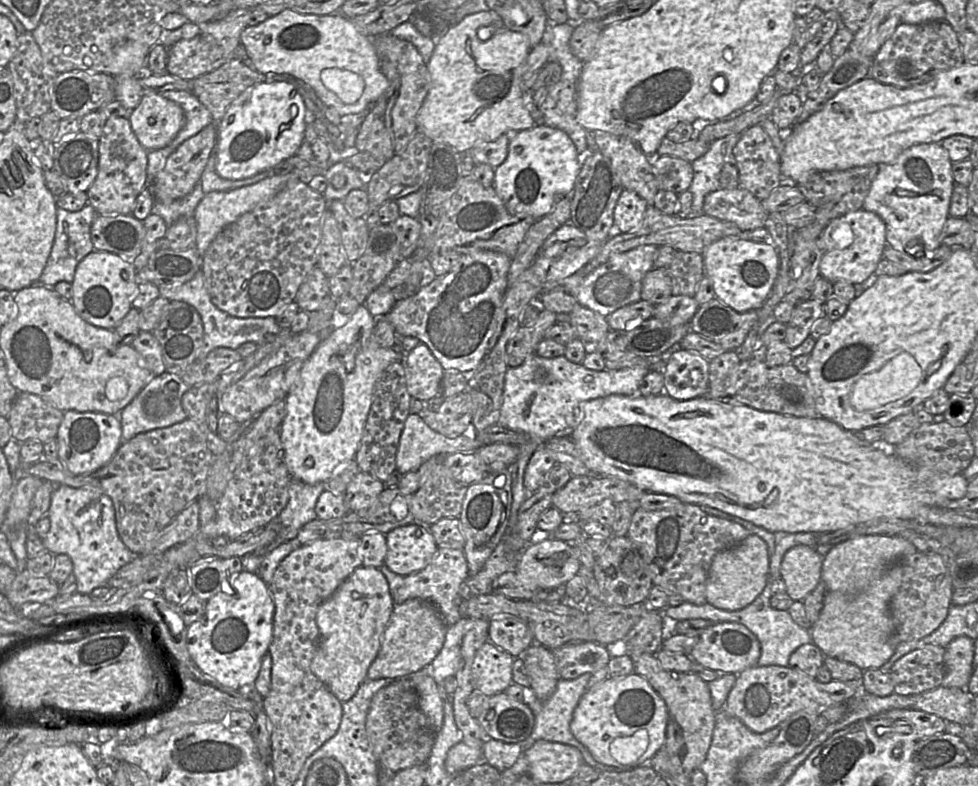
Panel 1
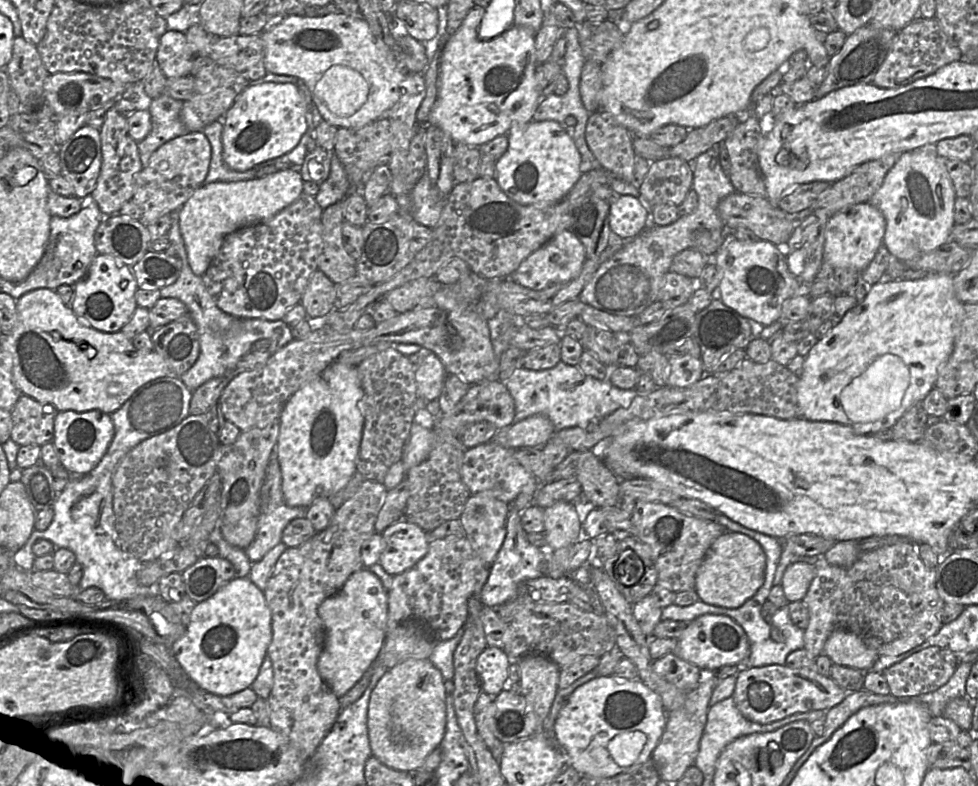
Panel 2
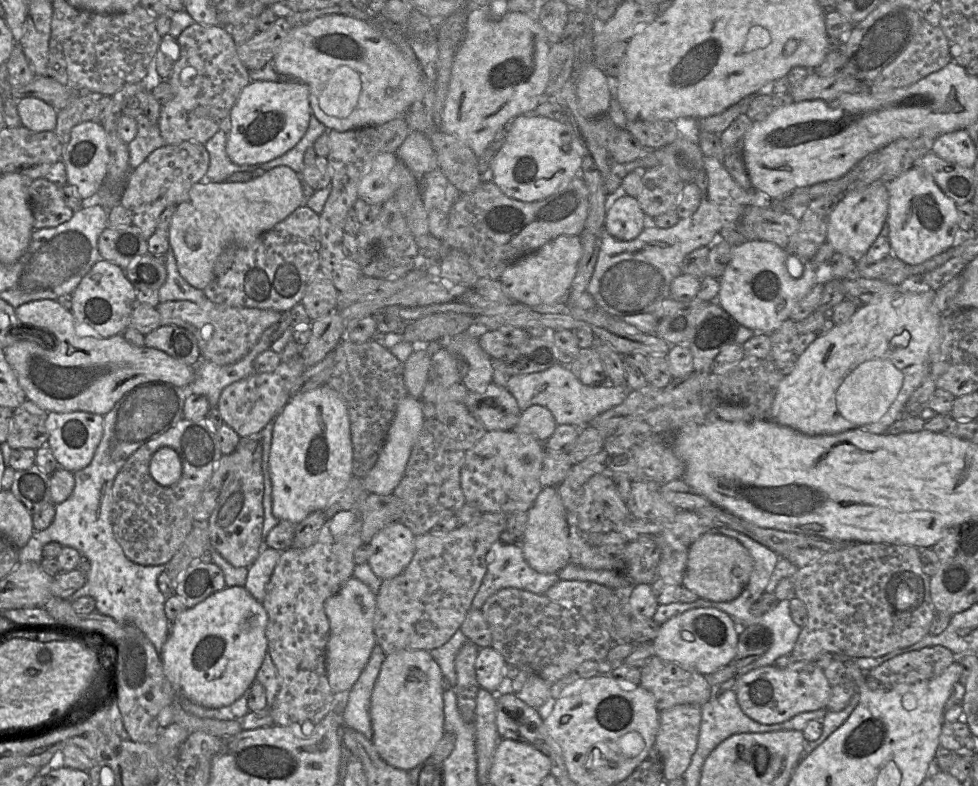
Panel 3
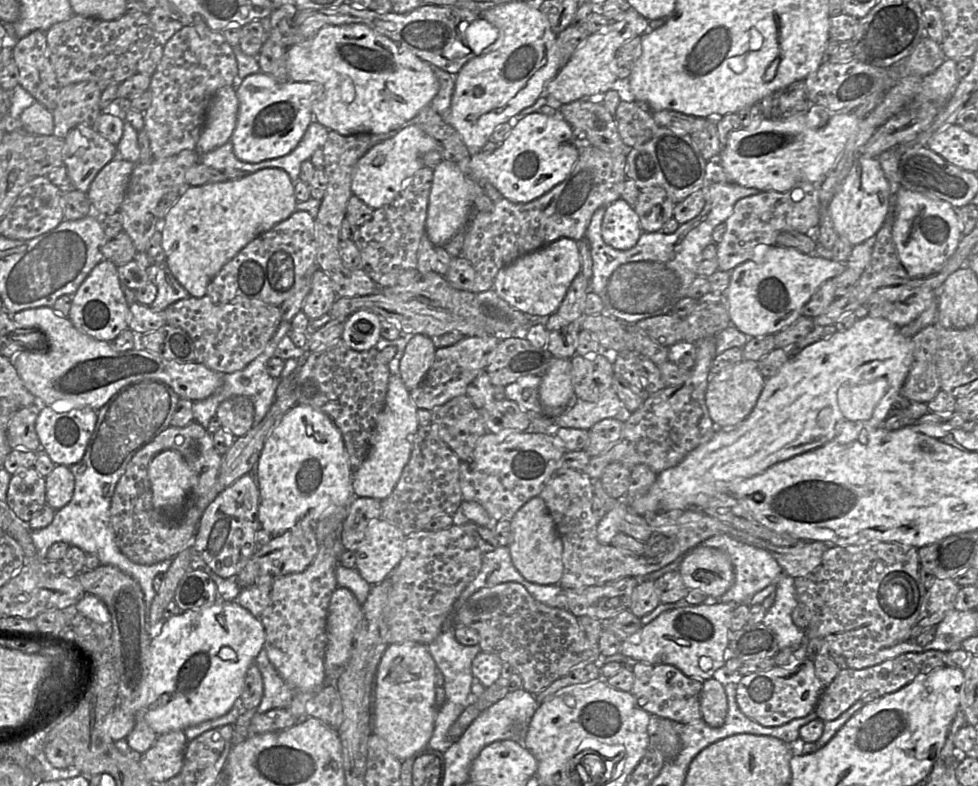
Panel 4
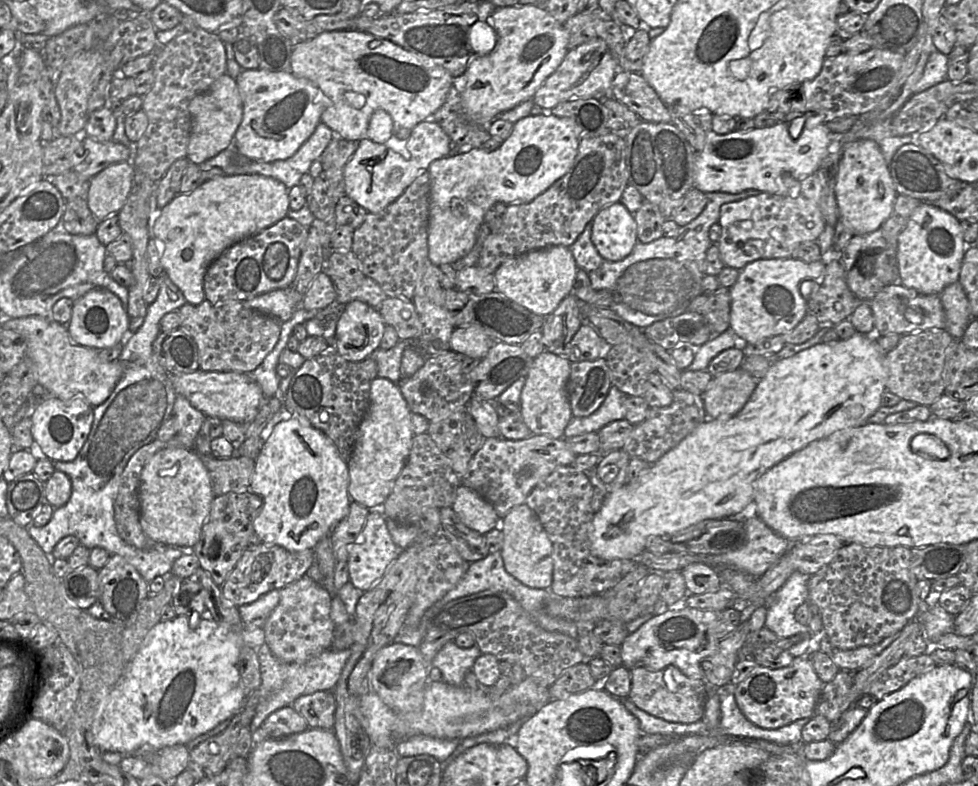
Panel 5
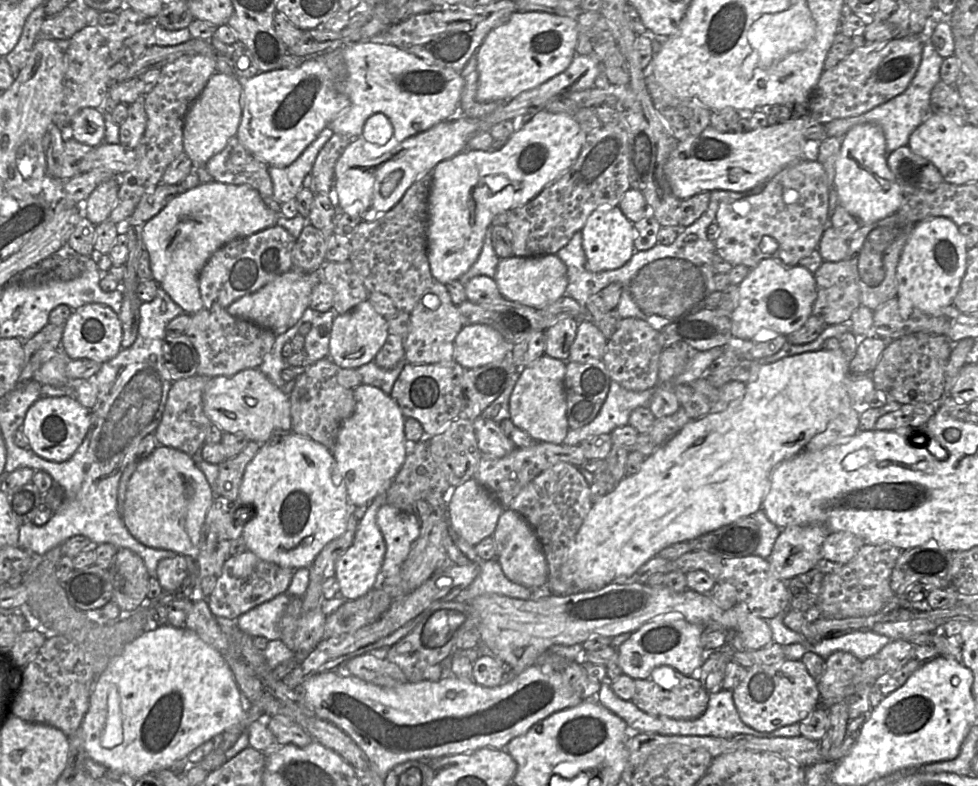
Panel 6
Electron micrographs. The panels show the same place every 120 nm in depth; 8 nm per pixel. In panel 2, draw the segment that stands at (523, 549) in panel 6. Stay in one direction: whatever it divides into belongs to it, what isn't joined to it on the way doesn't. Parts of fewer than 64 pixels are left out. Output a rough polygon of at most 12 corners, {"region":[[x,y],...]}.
{"region":[[574,504],[544,508],[547,551],[577,542],[581,523]]}

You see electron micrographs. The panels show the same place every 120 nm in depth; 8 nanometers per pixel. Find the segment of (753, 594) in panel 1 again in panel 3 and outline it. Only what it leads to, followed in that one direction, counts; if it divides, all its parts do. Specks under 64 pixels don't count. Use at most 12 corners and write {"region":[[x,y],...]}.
{"region":[[711,530],[688,549],[682,586],[728,602],[749,581],[753,559]]}

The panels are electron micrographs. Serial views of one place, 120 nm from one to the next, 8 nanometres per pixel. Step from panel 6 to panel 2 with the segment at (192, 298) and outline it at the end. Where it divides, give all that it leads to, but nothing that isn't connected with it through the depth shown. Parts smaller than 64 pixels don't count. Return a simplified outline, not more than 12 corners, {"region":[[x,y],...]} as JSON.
{"region":[[300,171],[203,184],[178,210],[192,272],[304,191]]}

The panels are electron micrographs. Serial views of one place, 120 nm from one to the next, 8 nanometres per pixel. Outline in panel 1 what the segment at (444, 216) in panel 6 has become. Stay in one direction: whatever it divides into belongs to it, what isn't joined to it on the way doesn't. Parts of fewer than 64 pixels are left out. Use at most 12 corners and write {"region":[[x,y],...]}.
{"region":[[520,130],[493,187],[511,214],[540,219],[571,198],[582,168],[573,141]]}

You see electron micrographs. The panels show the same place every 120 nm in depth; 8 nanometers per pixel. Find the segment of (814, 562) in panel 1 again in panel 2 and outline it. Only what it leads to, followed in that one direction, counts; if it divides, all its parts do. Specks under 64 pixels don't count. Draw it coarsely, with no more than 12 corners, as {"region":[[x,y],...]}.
{"region":[[795,562],[780,585],[788,602],[805,597],[816,567]]}

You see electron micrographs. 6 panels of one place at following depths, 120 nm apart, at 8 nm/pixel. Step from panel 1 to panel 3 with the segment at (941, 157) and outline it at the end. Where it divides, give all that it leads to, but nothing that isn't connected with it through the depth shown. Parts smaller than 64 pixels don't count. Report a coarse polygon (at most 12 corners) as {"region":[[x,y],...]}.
{"region":[[923,171],[886,184],[894,257],[953,246],[956,204]]}

